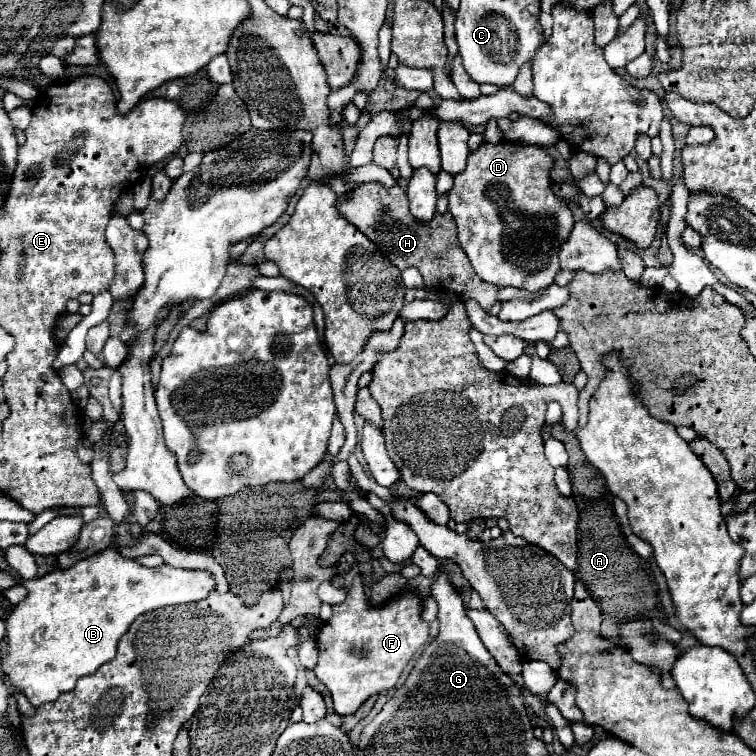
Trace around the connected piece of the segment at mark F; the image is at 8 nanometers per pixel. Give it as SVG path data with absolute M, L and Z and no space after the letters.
M355 576L347 598L333 606L333 616L317 632L319 660L313 672L331 692L339 716L353 714L369 696L397 684L403 668L429 638L429 624L421 612L423 598L411 588L401 590L383 604L369 604L363 576Z

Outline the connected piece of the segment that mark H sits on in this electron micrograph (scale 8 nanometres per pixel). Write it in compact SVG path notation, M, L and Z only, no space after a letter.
M377 182L359 184L355 188L353 200L339 204L339 212L363 234L367 234L373 240L373 244L379 248L379 252L383 252L399 270L405 270L407 266L415 266L421 272L427 286L453 292L459 300L473 298L485 311L496 303L499 288L475 276L471 262L467 260L467 254L457 242L455 220L449 212L443 214L437 212L431 222L419 224L419 220L415 220L407 208L405 190L401 186L385 188Z

